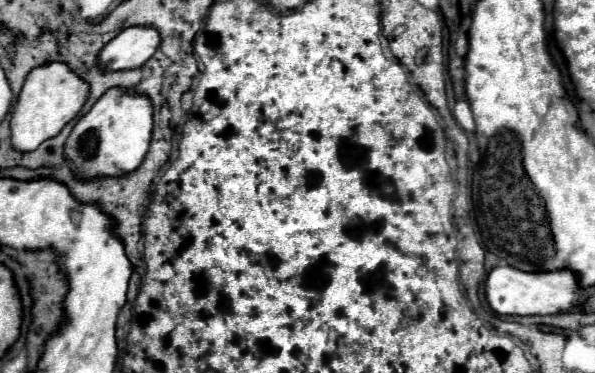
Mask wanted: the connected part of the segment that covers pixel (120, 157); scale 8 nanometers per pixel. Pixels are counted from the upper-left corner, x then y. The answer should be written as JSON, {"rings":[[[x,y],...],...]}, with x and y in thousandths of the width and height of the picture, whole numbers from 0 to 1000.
{"rings":[[[207,233],[180,239],[160,282],[143,303],[123,340],[113,383],[109,416],[123,432],[126,464],[133,475],[170,475],[170,469],[207,469],[227,458],[254,378],[257,351],[257,276],[247,255],[217,244]]]}

